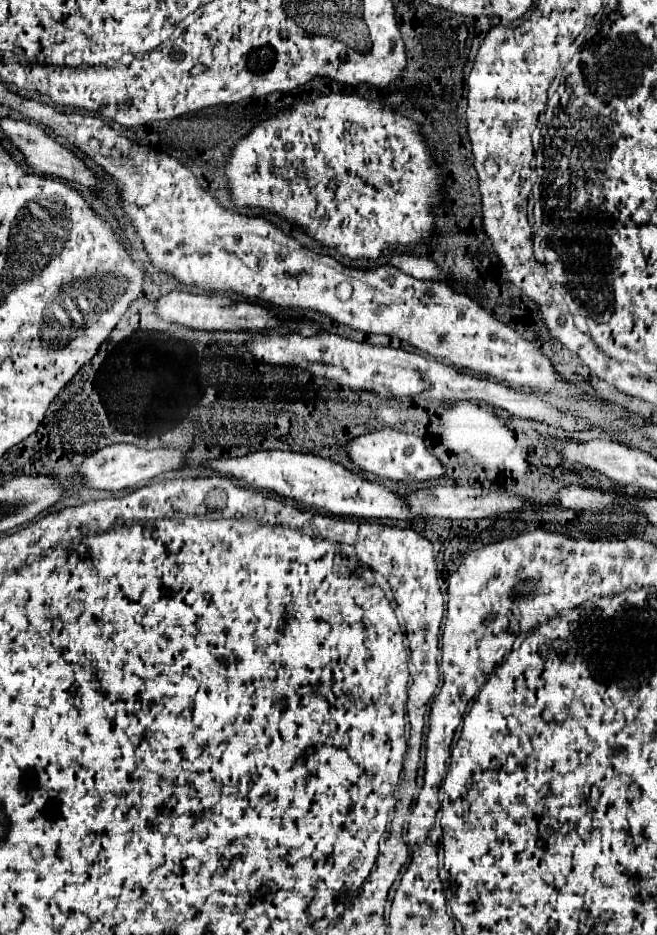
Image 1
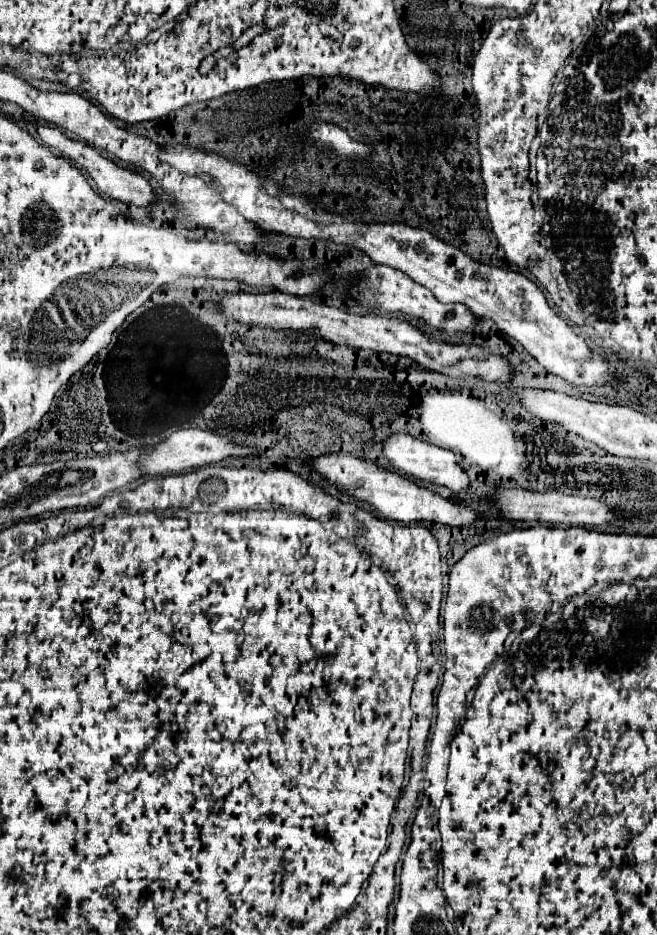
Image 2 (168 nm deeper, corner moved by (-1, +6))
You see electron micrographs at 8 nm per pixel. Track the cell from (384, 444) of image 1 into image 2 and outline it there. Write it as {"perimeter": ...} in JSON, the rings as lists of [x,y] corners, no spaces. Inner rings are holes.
{"perimeter":[[[390,435],[384,441],[382,451],[392,463],[396,463],[398,471],[404,473],[404,475],[412,475],[412,477],[428,481],[428,483],[444,485],[454,493],[460,493],[460,491],[468,489],[468,485],[470,485],[470,479],[468,479],[466,471],[460,467],[458,459],[456,459],[456,455],[452,451],[440,449],[436,445],[430,445],[430,443],[424,443],[424,441],[420,441],[420,439],[412,437],[412,435]]]}

